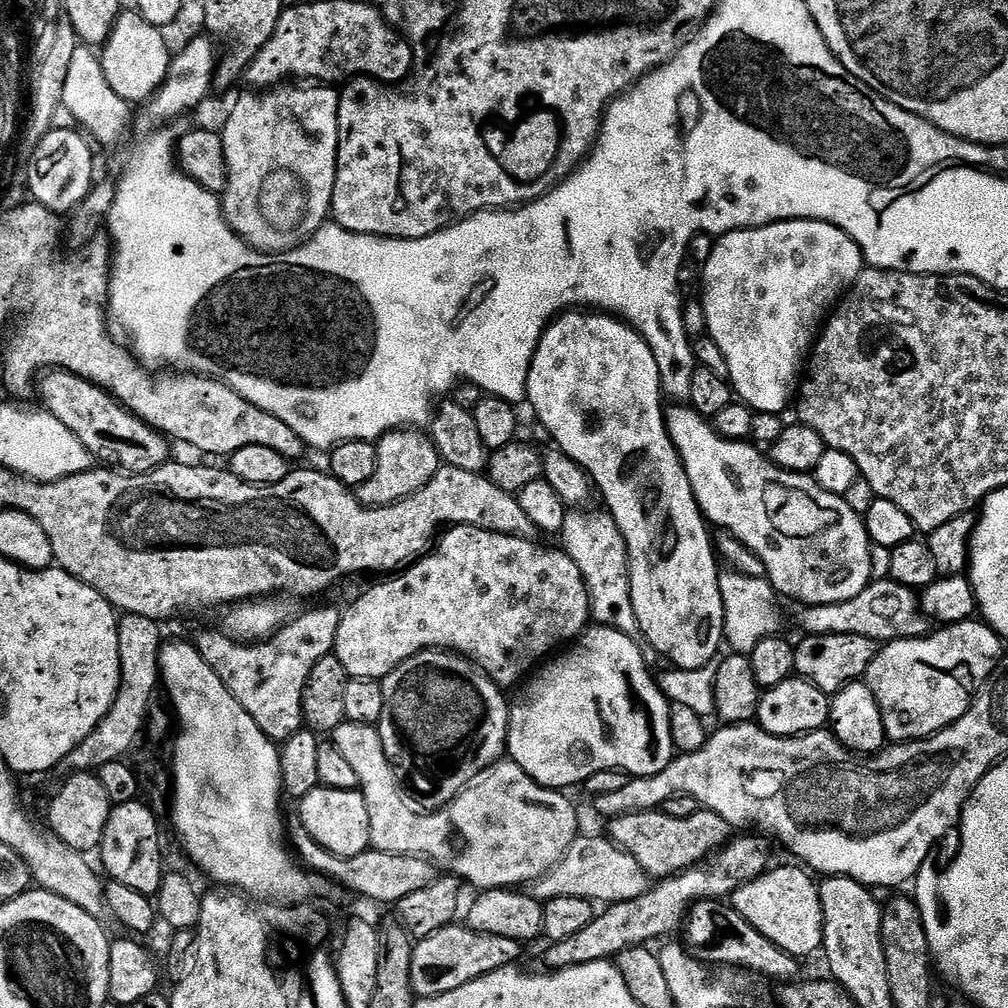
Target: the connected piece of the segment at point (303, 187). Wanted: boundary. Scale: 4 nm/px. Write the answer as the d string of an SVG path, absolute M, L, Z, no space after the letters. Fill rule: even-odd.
M320 86L316 92L316 100L304 101L302 97L296 96L292 100L292 109L289 110L289 120L284 120L284 116L280 113L280 96L279 91L268 90L263 94L252 94L256 96L244 96L232 108L232 113L228 116L228 121L222 127L222 139L224 142L224 157L226 158L226 166L228 167L228 185L222 194L222 207L224 210L224 221L230 225L241 240L248 243L248 247L256 249L257 252L267 252L275 254L277 252L288 252L292 248L298 248L312 237L319 228L323 228L329 219L332 210L332 195L334 194L334 178L336 177L336 151L338 150L338 138L335 131L320 132L320 128L316 124L335 125L336 122L336 104L334 103L334 92L332 96L331 87ZM300 124L312 124L308 128L308 132L312 136L308 136L308 132Z

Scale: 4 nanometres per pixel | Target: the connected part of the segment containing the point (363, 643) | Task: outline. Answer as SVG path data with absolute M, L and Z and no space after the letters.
M452 526L445 532L448 533L446 533L444 537L442 537L443 535L439 537L439 540L441 539L440 545L438 545L438 540L438 543L427 555L417 559L411 566L405 567L403 571L396 574L401 574L401 576L396 576L393 580L386 581L385 584L374 585L369 592L362 593L348 609L346 607L343 609L340 625L338 626L338 638L336 639L334 655L342 662L342 666L346 666L349 677L357 676L358 678L370 678L371 680L383 681L384 677L391 674L398 665L409 660L411 656L417 656L420 652L429 650L451 650L459 652L461 656L468 657L468 659L471 660L473 664L478 665L493 682L499 684L501 689L508 690L511 684L517 683L516 685L519 685L541 661L551 657L561 646L567 645L569 642L575 641L577 638L584 635L590 624L588 587L582 578L582 570L578 570L578 566L570 559L567 552L563 550L557 550L557 552L555 552L552 548L543 548L542 545L535 544L537 541L532 538L487 532L481 528Z

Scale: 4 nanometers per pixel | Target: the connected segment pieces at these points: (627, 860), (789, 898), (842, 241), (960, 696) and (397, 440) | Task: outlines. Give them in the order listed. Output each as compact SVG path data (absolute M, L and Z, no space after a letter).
M577 835L564 857L549 872L532 881L530 895L541 902L573 896L607 906L646 894L650 887L650 878L642 870L642 866L638 866L632 855L612 843L611 839L601 836Z
M773 867L765 871L757 880L742 885L737 892L732 893L730 904L739 916L754 926L754 930L770 938L774 946L797 958L805 958L811 952L821 951L824 942L824 915L817 881L812 881L813 877L803 867L795 867Z
M782 220L774 224L725 232L716 240L710 258L702 266L702 272L704 272L702 303L706 314L706 322L708 323L707 335L718 346L718 350L722 350L722 354L726 358L727 379L730 381L735 395L747 404L753 412L783 413L785 411L784 407L788 404L788 395L791 392L793 395L794 385L797 383L796 368L803 369L805 367L830 313L840 303L845 293L856 283L865 267L864 253L860 251L858 245L841 228L835 228L833 224L828 224L825 220Z
M979 619L963 620L961 624L949 624L936 631L921 636L919 640L894 640L885 643L868 667L866 683L880 707L884 734L889 741L925 740L927 736L958 722L958 718L968 712L974 694L980 691L984 681L996 671L996 665L1002 659L1001 637Z
M393 430L385 432L376 444L378 450L378 470L370 482L362 482L362 486L354 489L354 495L365 508L386 508L412 496L434 478L434 474L442 467L442 459L436 451L436 445L420 430Z

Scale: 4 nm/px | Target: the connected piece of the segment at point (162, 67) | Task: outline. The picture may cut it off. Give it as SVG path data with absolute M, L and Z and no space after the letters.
M124 10L116 20L110 38L102 45L98 59L106 82L110 82L110 90L114 90L118 98L127 100L129 105L140 106L151 100L153 94L163 86L164 79L168 77L173 53L168 52L164 35L161 29L146 22L146 18L142 18L139 12Z

